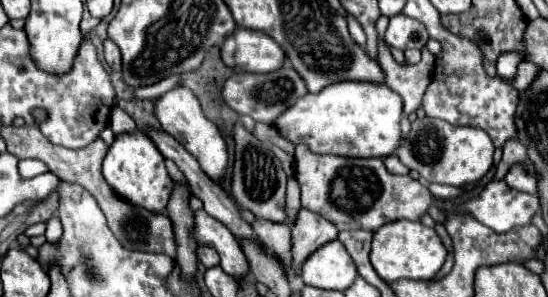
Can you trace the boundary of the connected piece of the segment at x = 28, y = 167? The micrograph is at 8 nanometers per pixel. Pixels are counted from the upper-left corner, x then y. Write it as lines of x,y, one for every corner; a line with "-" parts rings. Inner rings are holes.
24,159
18,163
18,169
20,169
22,177
28,177
28,173
44,173
46,165
42,161
36,161
36,159

